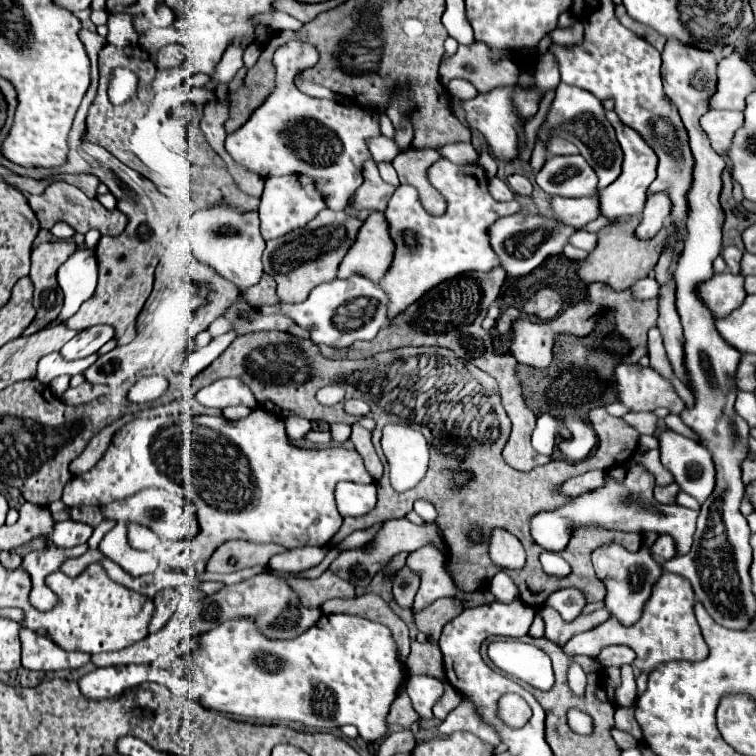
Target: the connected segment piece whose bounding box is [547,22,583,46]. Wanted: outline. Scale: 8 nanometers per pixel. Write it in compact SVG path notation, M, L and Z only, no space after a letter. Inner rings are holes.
M577 22L575 26L571 26L571 28L565 28L565 30L561 30L561 28L555 28L553 32L549 32L547 34L553 42L557 42L557 44L577 44L579 40L581 40L581 36L583 36L583 26Z

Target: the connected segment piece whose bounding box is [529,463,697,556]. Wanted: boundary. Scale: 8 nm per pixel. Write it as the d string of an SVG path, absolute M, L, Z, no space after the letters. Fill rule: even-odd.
M632 463L623 482L617 482L609 478L605 472L605 484L597 490L571 496L569 502L557 510L539 512L531 518L531 538L549 552L561 552L565 550L565 544L569 544L571 534L577 526L581 528L619 528L621 532L661 532L675 538L679 544L679 556L689 552L689 546L693 542L693 530L697 522L697 512L679 504L659 504L653 496L654 476L645 468Z

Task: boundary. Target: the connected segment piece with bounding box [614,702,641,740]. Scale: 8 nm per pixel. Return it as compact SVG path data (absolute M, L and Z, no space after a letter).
M636 702L630 707L619 707L615 711L614 721L616 728L628 732L633 735L635 739L641 740L641 730L635 722L635 711Z

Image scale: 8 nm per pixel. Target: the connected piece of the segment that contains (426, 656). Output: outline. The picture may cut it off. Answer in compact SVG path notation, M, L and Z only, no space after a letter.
M413 642L411 644L411 654L405 662L409 674L431 674L443 680L443 656L437 644L429 642Z

